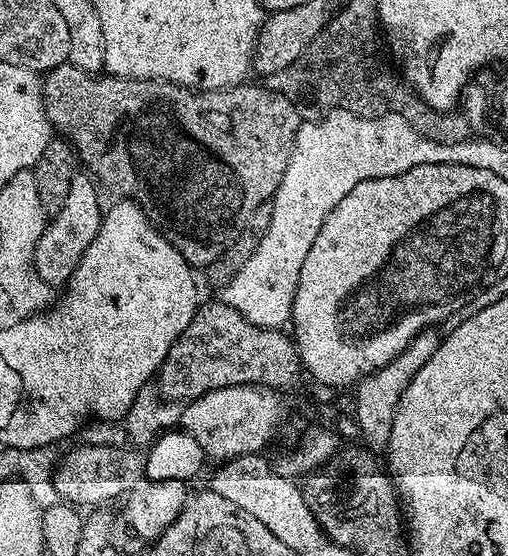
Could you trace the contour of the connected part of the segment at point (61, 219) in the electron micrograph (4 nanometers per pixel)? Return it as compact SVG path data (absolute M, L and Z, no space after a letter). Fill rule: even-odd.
M88 174L74 175L65 207L46 222L45 232L39 237L37 248L34 249L34 267L48 284L68 284L83 253L87 253L87 245L95 241L95 233L99 233L103 218L103 206L97 190L98 184Z

